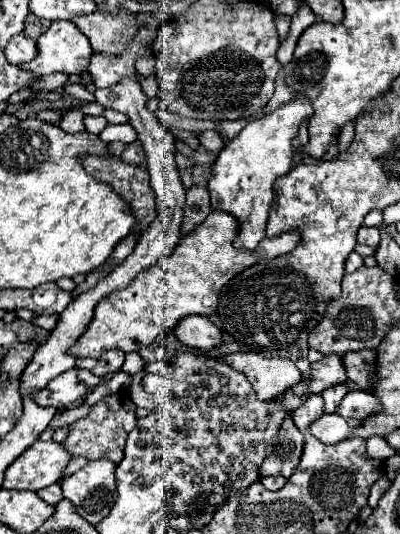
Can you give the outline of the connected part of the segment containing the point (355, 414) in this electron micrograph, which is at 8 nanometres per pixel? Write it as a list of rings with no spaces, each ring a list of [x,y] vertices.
[[[353,389],[345,395],[335,413],[341,417],[362,420],[377,411],[379,411],[379,401],[371,391]]]

